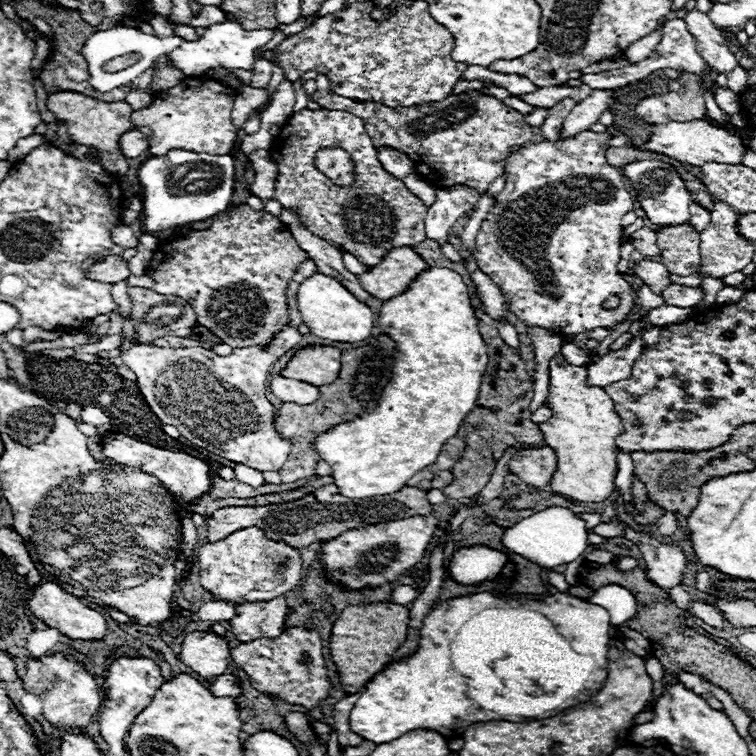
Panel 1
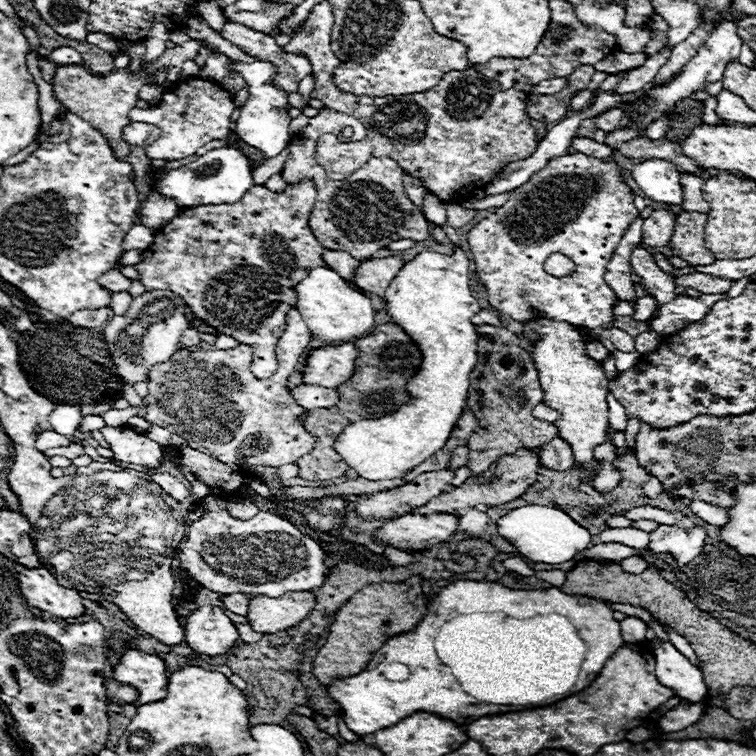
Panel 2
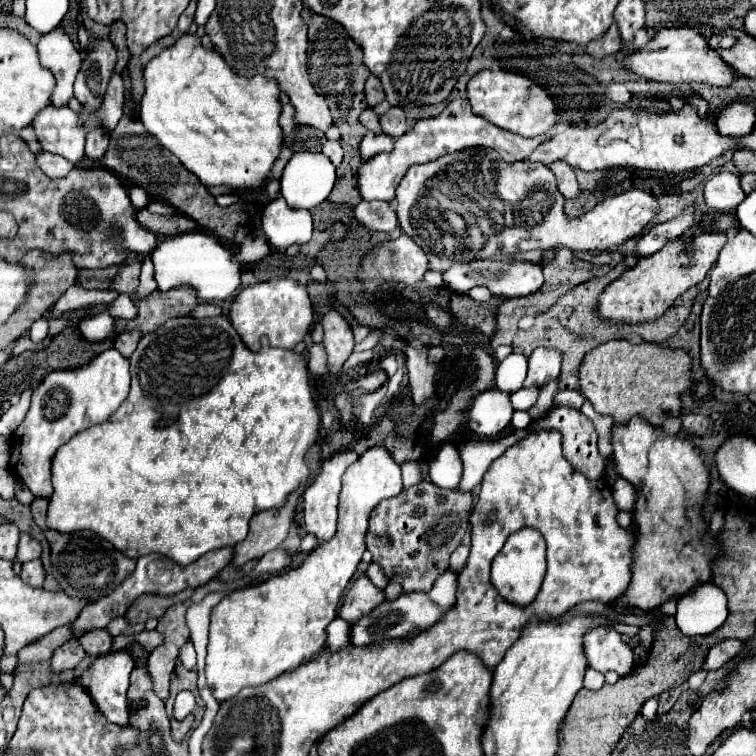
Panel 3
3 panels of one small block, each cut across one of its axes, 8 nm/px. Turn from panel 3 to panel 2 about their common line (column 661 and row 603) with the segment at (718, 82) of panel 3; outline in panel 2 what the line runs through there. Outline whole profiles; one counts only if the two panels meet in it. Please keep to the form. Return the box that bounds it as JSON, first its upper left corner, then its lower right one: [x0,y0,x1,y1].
[18,566,84,620]

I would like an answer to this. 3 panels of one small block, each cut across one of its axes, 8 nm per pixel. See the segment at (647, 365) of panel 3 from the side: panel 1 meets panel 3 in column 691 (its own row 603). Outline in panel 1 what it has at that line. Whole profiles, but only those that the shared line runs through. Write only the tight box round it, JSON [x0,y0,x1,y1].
[330,602,408,694]

